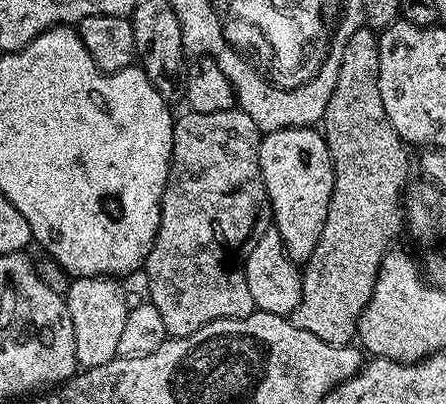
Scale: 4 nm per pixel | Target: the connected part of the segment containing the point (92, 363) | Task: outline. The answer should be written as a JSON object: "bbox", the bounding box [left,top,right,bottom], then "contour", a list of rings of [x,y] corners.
{"bbox":[63,277,130,370],"contour":[[[73,277],[69,290],[63,294],[65,306],[71,315],[71,327],[75,331],[75,355],[77,364],[82,370],[94,369],[103,363],[112,361],[119,351],[119,338],[123,326],[127,324],[130,302],[125,302],[125,293],[121,290],[122,282],[112,277]]]}

